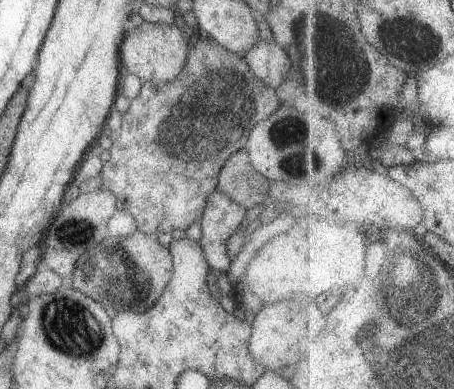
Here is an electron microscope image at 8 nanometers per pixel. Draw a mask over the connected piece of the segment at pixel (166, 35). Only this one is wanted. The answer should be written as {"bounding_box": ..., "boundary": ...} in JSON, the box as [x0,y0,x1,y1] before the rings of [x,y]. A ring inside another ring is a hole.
{"bounding_box":[118,21,187,83],"boundary":[[[143,21],[131,33],[125,33],[118,47],[118,61],[123,72],[137,77],[142,83],[150,80],[172,81],[183,68],[187,56],[187,41],[181,30],[172,25]]]}

